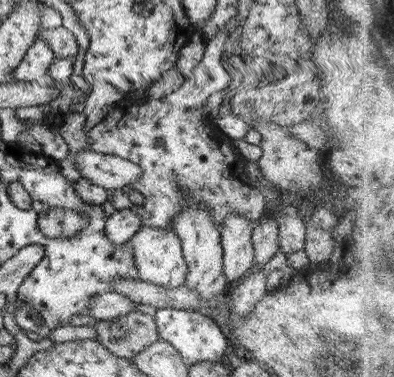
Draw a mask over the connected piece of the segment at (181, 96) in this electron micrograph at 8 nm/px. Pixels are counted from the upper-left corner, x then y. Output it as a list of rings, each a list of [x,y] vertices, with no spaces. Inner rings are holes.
[[[234,16],[214,39],[207,40],[201,59],[176,90],[159,99],[148,99],[144,104],[126,106],[124,118],[122,108],[107,112],[87,133],[90,151],[126,159],[139,166],[138,181],[127,188],[108,191],[107,200],[111,200],[115,210],[128,208],[136,214],[141,227],[172,229],[172,222],[186,208],[186,200],[194,206],[204,206],[216,228],[232,214],[248,220],[251,230],[266,217],[260,189],[244,173],[246,160],[234,152],[231,139],[220,133],[214,123],[208,125],[200,117],[204,100],[218,95],[229,83],[222,55],[224,37],[233,21]],[[128,189],[144,197],[140,206],[127,200]]]

